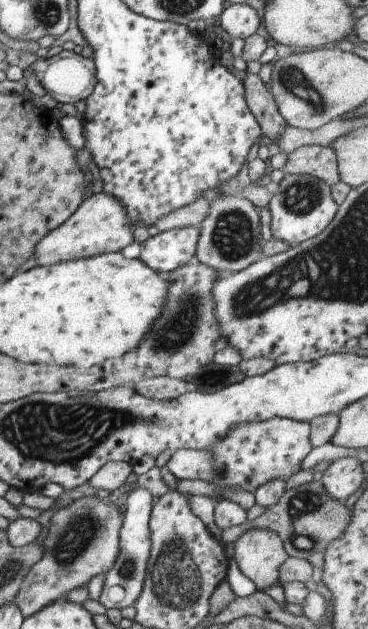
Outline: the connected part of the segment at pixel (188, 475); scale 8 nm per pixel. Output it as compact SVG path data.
M209 449L175 450L166 465L178 481L181 479L209 481L213 476L212 462L213 454Z

